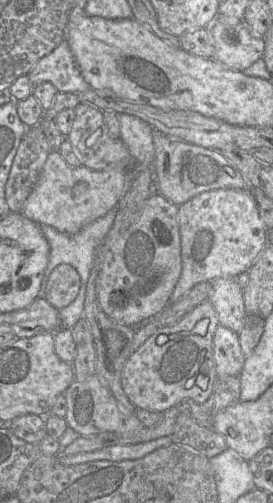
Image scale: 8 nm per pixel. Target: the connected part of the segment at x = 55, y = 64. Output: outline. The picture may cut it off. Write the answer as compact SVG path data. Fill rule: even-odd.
M66 39L50 54L39 60L27 75L33 85L50 82L59 92L84 92L91 88L83 78L76 58Z

